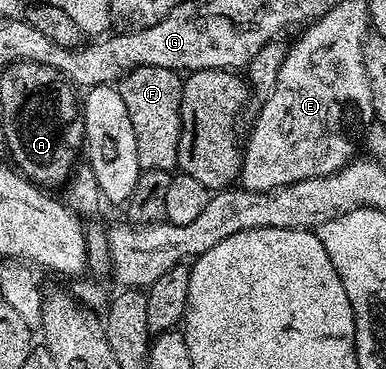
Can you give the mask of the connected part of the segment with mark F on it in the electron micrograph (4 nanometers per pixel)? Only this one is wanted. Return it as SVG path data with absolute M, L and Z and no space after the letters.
M143 66L135 67L122 75L119 79L118 90L123 102L127 105L127 112L131 117L131 124L135 131L136 154L142 170L168 170L177 166L178 140L181 135L181 83L182 75L174 70L163 67Z

